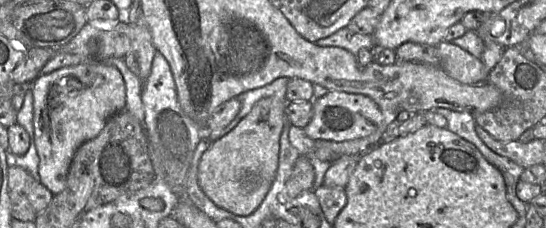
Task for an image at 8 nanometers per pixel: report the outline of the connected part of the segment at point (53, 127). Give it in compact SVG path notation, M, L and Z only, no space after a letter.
M88 63L39 75L32 82L32 91L39 182L55 196L66 188L69 168L79 147L97 137L113 115L126 109L125 82L116 67Z

